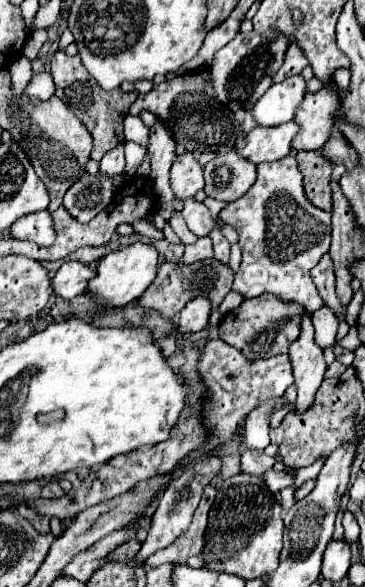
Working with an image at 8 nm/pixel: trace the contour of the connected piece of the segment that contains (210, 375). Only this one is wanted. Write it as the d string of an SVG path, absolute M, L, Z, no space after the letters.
M218 337L210 339L208 345L204 347L200 363L198 363L198 371L204 385L208 387L208 393L206 393L208 405L204 407L204 423L212 431L212 441L200 447L196 453L192 453L192 459L190 457L184 459L184 463L192 463L196 457L206 455L218 443L226 441L258 403L270 397L284 395L282 391L294 382L288 354L276 355L272 359L260 359L260 363L248 363L248 359L240 355L240 351L236 351L234 347L230 347Z

